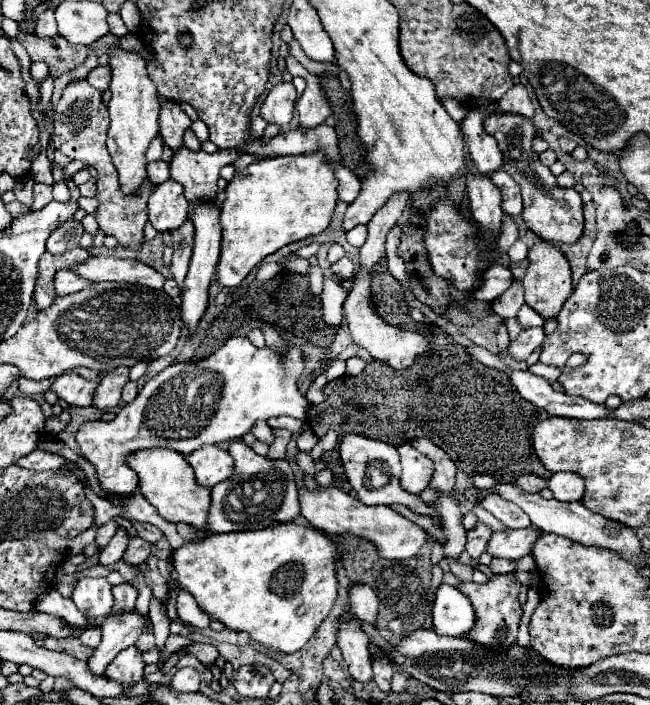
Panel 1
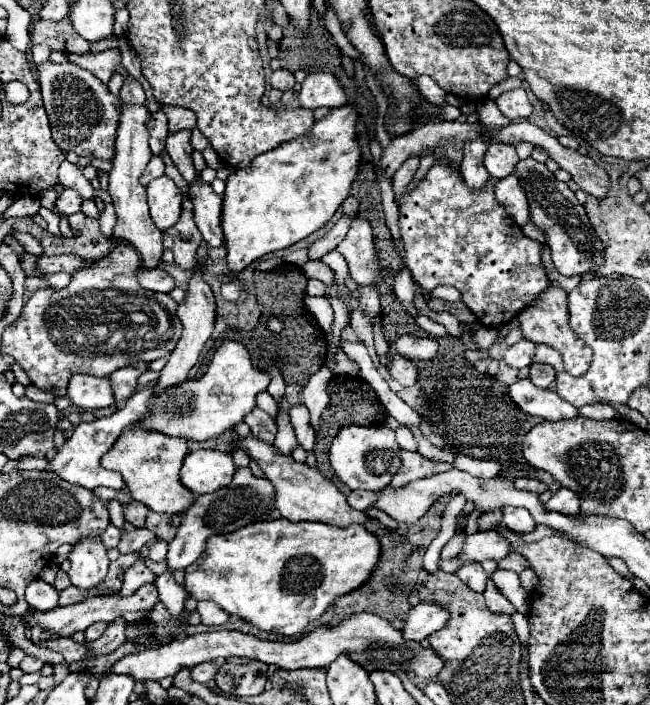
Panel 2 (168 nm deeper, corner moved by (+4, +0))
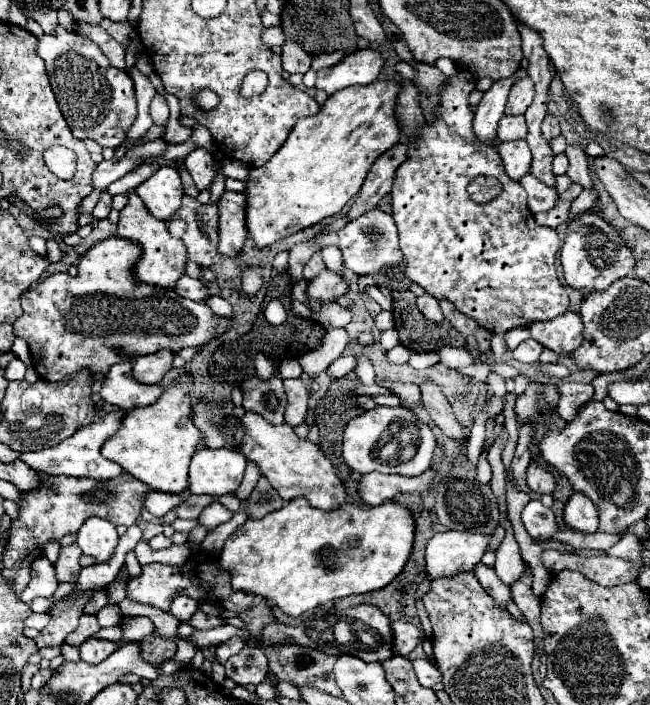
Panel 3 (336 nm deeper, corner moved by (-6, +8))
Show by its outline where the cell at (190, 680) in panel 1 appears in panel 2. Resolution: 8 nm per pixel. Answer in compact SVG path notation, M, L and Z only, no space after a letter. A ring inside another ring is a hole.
M216 661L200 663L200 665L192 667L192 679L194 679L194 681L198 681L198 683L208 683L208 681L212 681L212 679L214 679L216 671L218 671Z

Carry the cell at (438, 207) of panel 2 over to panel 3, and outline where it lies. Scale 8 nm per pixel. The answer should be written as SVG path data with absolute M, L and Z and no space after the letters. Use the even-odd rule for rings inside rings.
M460 69L454 79L446 79L436 121L432 125L424 125L418 143L410 143L408 159L396 171L390 195L404 263L390 271L388 277L396 279L396 275L404 275L432 297L452 301L458 311L476 319L480 327L492 333L506 333L516 327L530 325L532 321L546 321L568 311L568 293L556 275L556 253L560 249L558 233L550 227L540 227L534 221L534 215L526 209L526 193L506 175L496 145L482 145L474 137L474 113L468 107L468 95L474 85L476 79L464 69ZM478 175L498 179L504 187L502 195L486 205L474 203L466 187Z

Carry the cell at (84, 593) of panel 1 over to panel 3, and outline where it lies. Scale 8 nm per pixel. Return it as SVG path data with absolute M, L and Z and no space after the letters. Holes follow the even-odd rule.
M90 517L78 531L78 545L82 553L94 557L96 563L106 563L114 557L114 549L118 545L116 527L106 519Z

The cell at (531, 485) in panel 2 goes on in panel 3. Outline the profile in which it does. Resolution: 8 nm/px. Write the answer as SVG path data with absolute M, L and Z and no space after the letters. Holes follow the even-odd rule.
M530 463L528 473L526 473L526 481L528 481L528 485L534 493L552 493L554 487L556 487L556 481L554 481L552 473L544 471L536 463Z

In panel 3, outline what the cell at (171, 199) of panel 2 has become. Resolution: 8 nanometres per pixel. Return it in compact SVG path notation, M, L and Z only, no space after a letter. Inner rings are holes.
M170 165L160 167L158 173L154 173L148 181L138 185L136 193L154 217L168 221L180 209L184 197L178 169Z

